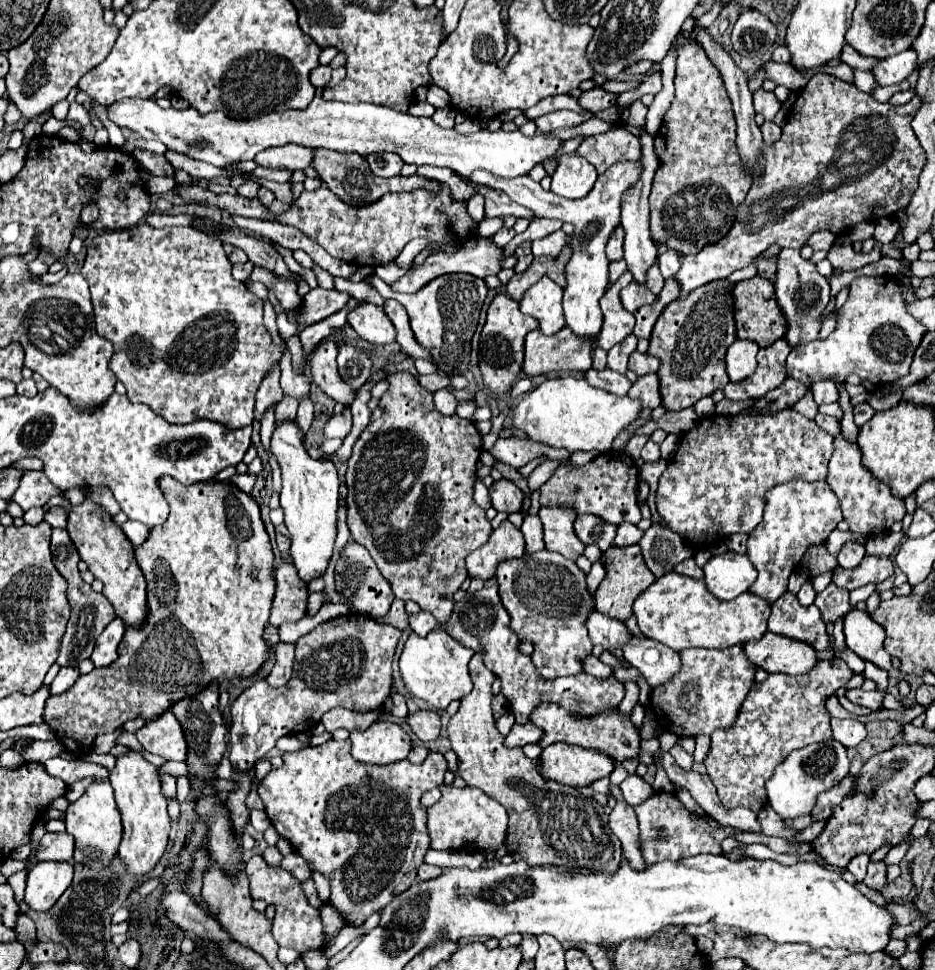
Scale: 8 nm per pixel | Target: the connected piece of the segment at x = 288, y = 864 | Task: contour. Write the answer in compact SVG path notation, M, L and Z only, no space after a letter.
M291 852L289 856L285 856L279 866L281 866L283 870L291 872L299 882L305 882L305 880L311 878L311 870L309 870L305 858L303 858L301 854L297 854L297 852Z

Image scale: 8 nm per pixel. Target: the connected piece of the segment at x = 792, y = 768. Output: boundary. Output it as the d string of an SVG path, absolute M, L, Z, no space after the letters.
M825 740L819 744L809 744L805 748L793 750L787 758L775 768L773 776L767 780L767 796L769 804L781 818L797 818L809 814L817 794L831 790L839 780L843 780L849 772L847 748L835 740Z

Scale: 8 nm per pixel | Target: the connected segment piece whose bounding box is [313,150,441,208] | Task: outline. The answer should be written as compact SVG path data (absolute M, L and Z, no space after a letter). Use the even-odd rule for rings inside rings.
M315 150L315 160L313 160L313 168L319 172L321 180L327 184L327 188L341 198L345 204L349 206L369 206L373 202L377 202L383 194L387 192L411 192L417 188L429 190L429 192L439 192L441 184L427 180L419 174L413 174L409 178L405 176L393 176L393 178L379 178L369 170L369 164L365 158L361 158L359 154L337 154L333 150Z

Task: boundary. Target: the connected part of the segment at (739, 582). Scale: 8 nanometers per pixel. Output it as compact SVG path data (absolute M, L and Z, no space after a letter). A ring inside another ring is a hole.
M725 552L713 556L703 566L703 580L707 590L719 600L733 600L739 594L747 592L751 582L757 578L757 570L745 554Z

